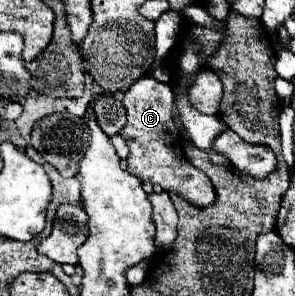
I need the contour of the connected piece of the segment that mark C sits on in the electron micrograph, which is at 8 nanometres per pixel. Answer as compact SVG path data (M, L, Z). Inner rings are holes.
M144 77L136 81L130 87L130 91L124 93L122 103L126 107L128 121L120 131L120 135L130 147L128 171L140 179L150 179L152 183L160 183L164 191L174 189L192 205L210 207L216 199L210 179L196 167L190 167L190 163L182 155L182 147L178 147L182 145L182 138L180 131L174 125L174 115L172 115L172 105L174 105L172 87L166 83L158 83L154 77ZM150 141L160 141L160 143L150 143Z

